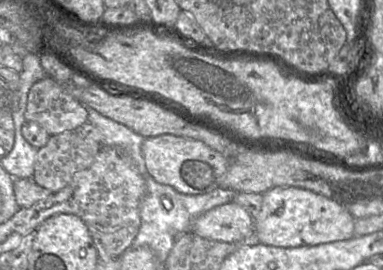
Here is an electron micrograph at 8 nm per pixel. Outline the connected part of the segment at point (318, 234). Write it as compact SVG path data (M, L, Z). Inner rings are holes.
M275 187L262 194L262 206L254 219L259 243L277 247L312 246L348 240L354 235L355 218L339 203L297 187Z

